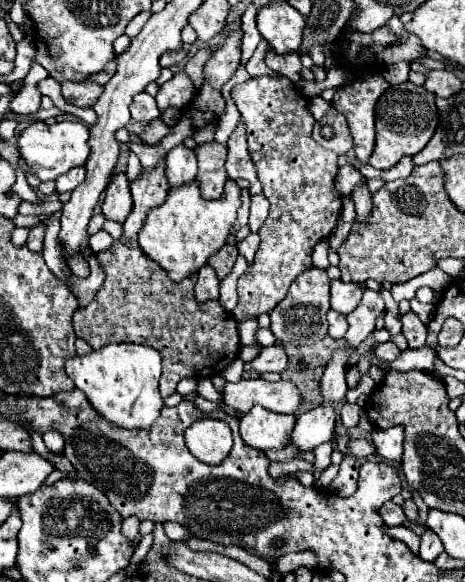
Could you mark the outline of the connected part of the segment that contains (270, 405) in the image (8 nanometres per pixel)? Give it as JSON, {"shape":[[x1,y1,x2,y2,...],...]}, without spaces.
{"shape":[[261,378,239,380,235,384,227,382,223,386,223,402,239,410,241,414,249,412,255,404,261,404,271,412,295,414,301,406,301,392,289,380,281,380,275,384]]}

